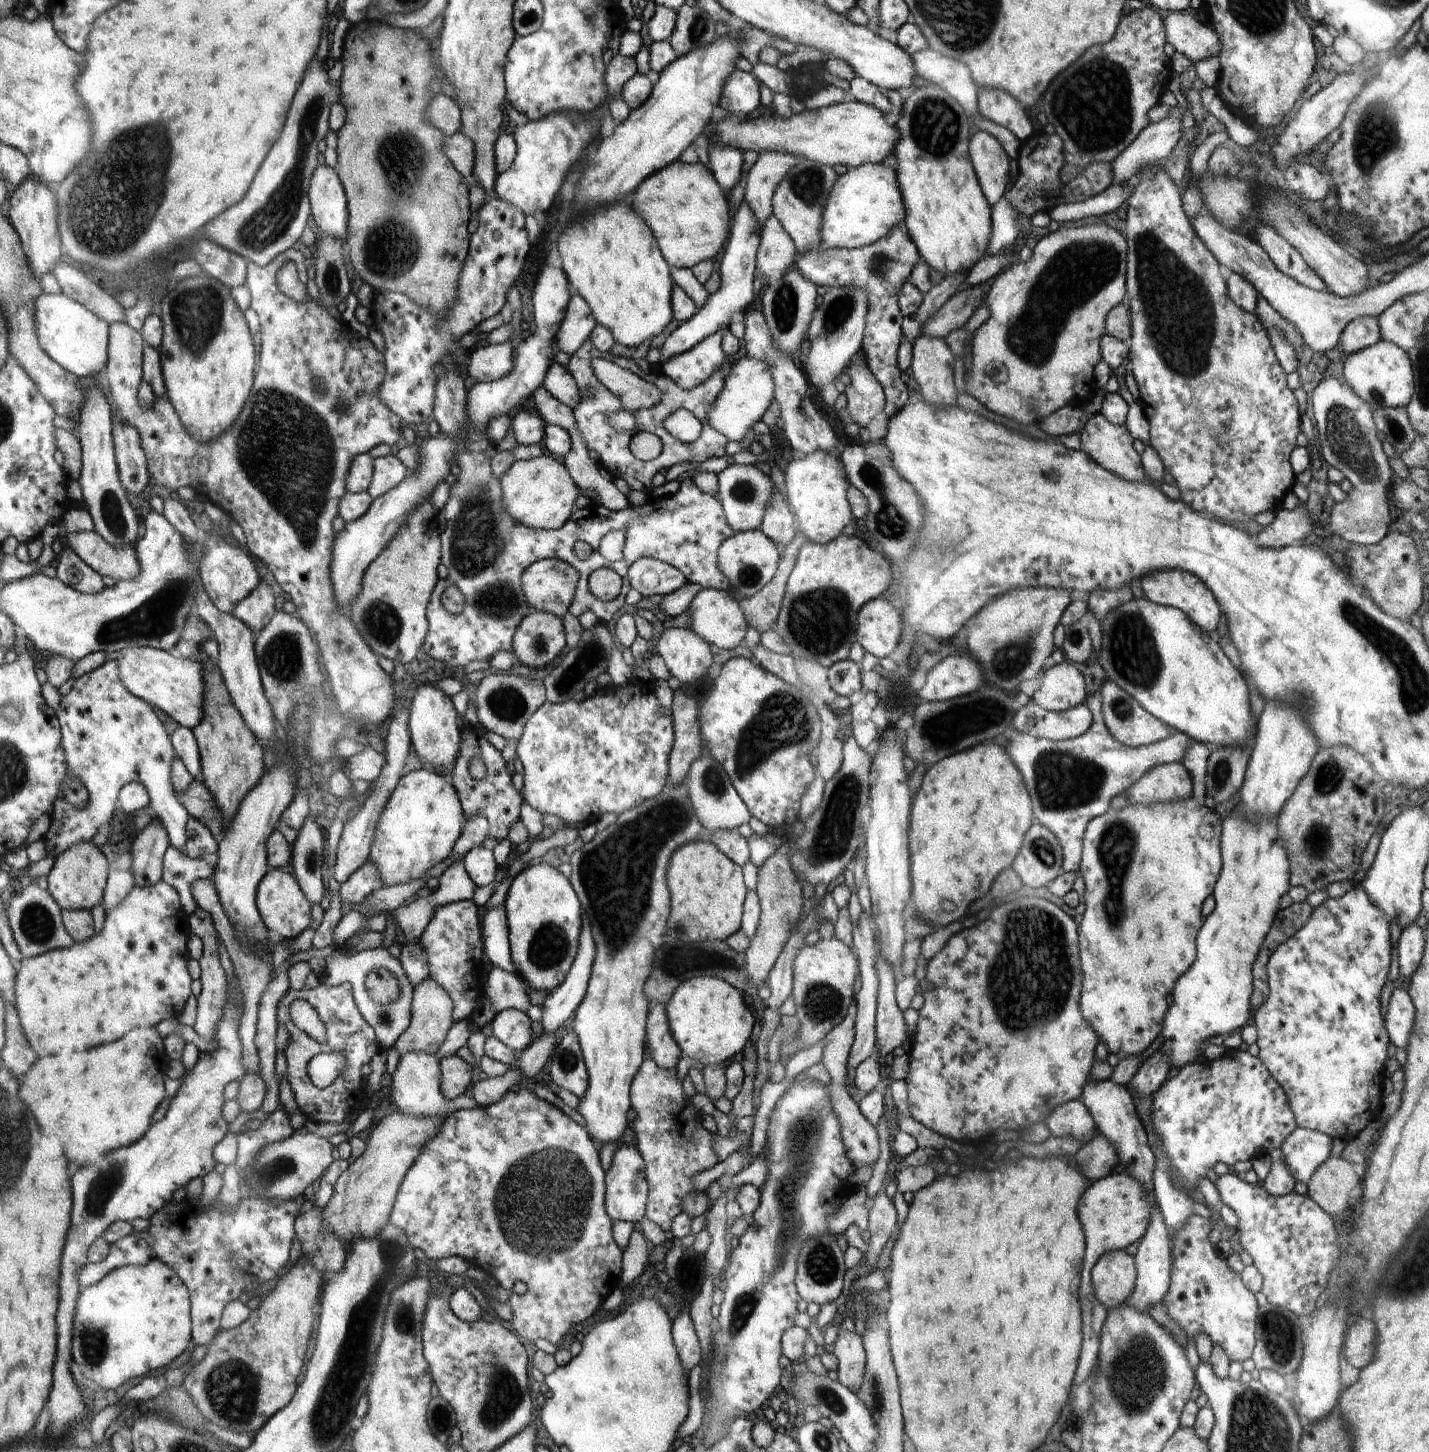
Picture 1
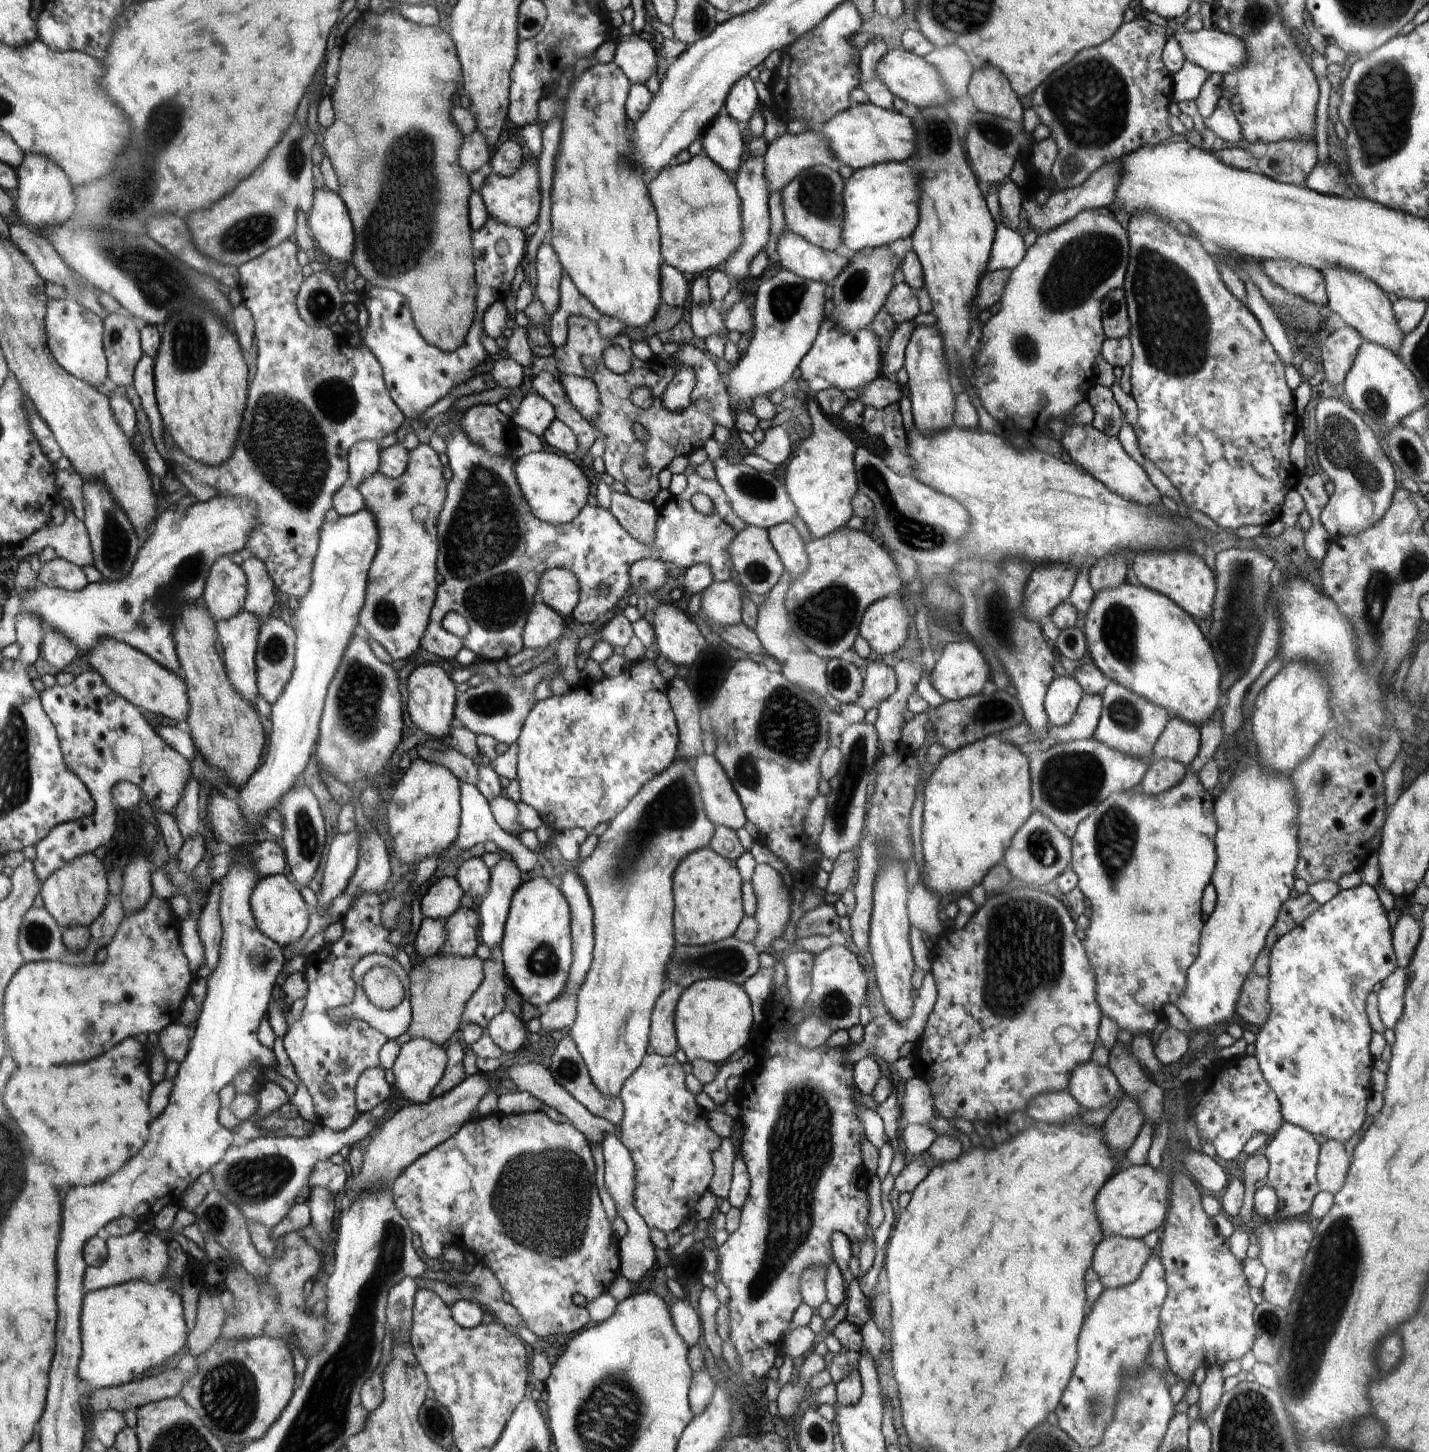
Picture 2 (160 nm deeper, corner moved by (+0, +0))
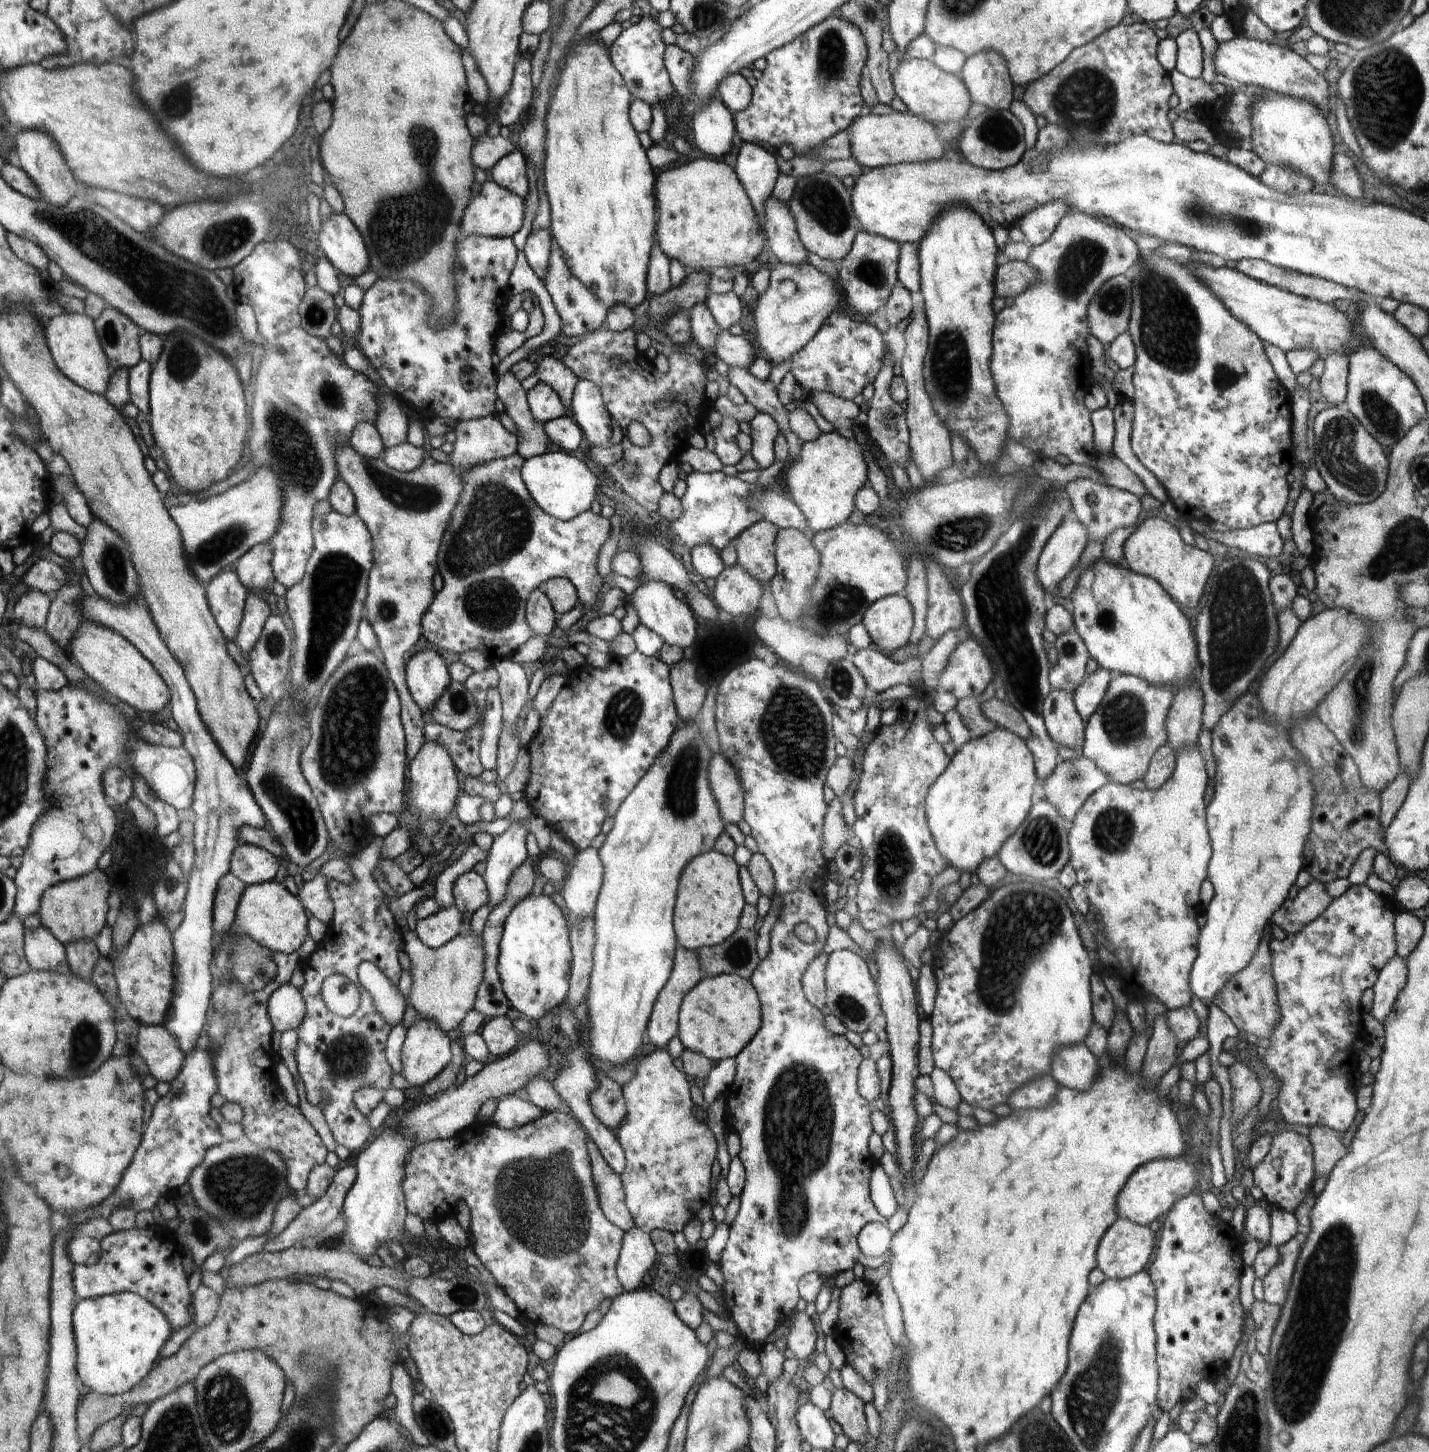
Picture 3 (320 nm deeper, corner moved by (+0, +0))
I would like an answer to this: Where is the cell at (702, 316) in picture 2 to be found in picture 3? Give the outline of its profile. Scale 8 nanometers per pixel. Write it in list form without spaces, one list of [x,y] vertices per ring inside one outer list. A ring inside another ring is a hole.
[[[721,331],[715,346],[715,356],[729,367],[748,369],[758,352],[744,335],[732,335],[729,331]]]

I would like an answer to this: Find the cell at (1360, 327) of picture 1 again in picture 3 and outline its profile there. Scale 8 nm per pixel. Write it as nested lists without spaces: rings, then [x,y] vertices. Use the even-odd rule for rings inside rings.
[[[1333,352],[1326,355],[1324,359],[1324,372],[1319,378],[1322,394],[1328,402],[1337,407],[1347,397],[1348,355]]]

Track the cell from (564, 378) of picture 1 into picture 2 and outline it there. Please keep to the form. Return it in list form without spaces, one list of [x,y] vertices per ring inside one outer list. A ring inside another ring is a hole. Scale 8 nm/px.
[[[562,375],[559,381],[564,386],[570,402],[581,414],[581,418],[594,425],[602,410],[599,390],[594,381],[589,377],[574,375]]]

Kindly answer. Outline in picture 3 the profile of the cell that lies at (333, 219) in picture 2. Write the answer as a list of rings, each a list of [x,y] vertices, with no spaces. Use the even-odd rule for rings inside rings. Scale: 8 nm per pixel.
[[[332,212],[328,220],[321,222],[317,235],[320,252],[339,273],[356,279],[368,270],[370,256],[363,235],[345,213]]]

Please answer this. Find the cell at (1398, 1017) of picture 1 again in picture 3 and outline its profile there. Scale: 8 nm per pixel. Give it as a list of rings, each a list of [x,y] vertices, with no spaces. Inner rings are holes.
[[[1398,955],[1388,960],[1378,973],[1373,986],[1374,1000],[1370,1012],[1376,1020],[1382,1022],[1392,1012],[1397,996],[1405,987],[1408,973],[1406,960]]]

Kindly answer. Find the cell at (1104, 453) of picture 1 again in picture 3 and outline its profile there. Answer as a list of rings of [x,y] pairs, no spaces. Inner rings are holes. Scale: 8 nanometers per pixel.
[[[1078,211],[1068,213],[1062,217],[1062,220],[1058,222],[1052,236],[1044,244],[1031,247],[1030,256],[1027,258],[1028,264],[1031,264],[1039,272],[1041,280],[1036,283],[1032,288],[1024,291],[1016,297],[1016,301],[1010,307],[1004,307],[1000,311],[1000,328],[996,328],[996,360],[992,360],[991,369],[992,372],[996,372],[996,384],[1000,384],[1000,396],[1004,396],[1004,404],[1008,404],[1009,417],[1012,416],[1012,420],[1009,423],[1009,436],[1016,440],[1016,442],[1022,443],[1026,448],[1030,448],[1033,452],[1038,454],[1041,458],[1053,458],[1058,454],[1064,454],[1066,458],[1069,458],[1072,463],[1086,464],[1092,468],[1098,468],[1106,480],[1111,486],[1116,488],[1127,490],[1138,498],[1147,494],[1147,488],[1143,486],[1141,480],[1123,463],[1120,462],[1113,454],[1113,458],[1109,461],[1102,457],[1094,446],[1093,426],[1091,423],[1091,410],[1085,405],[1086,395],[1089,393],[1090,387],[1090,374],[1092,372],[1091,360],[1088,352],[1088,344],[1086,343],[1086,336],[1089,334],[1089,326],[1086,320],[1087,306],[1093,299],[1093,296],[1099,291],[1099,288],[1110,277],[1116,275],[1124,275],[1132,271],[1138,261],[1140,252],[1134,243],[1134,240],[1129,236],[1125,229],[1115,227],[1114,224],[1109,221],[1099,219]]]

